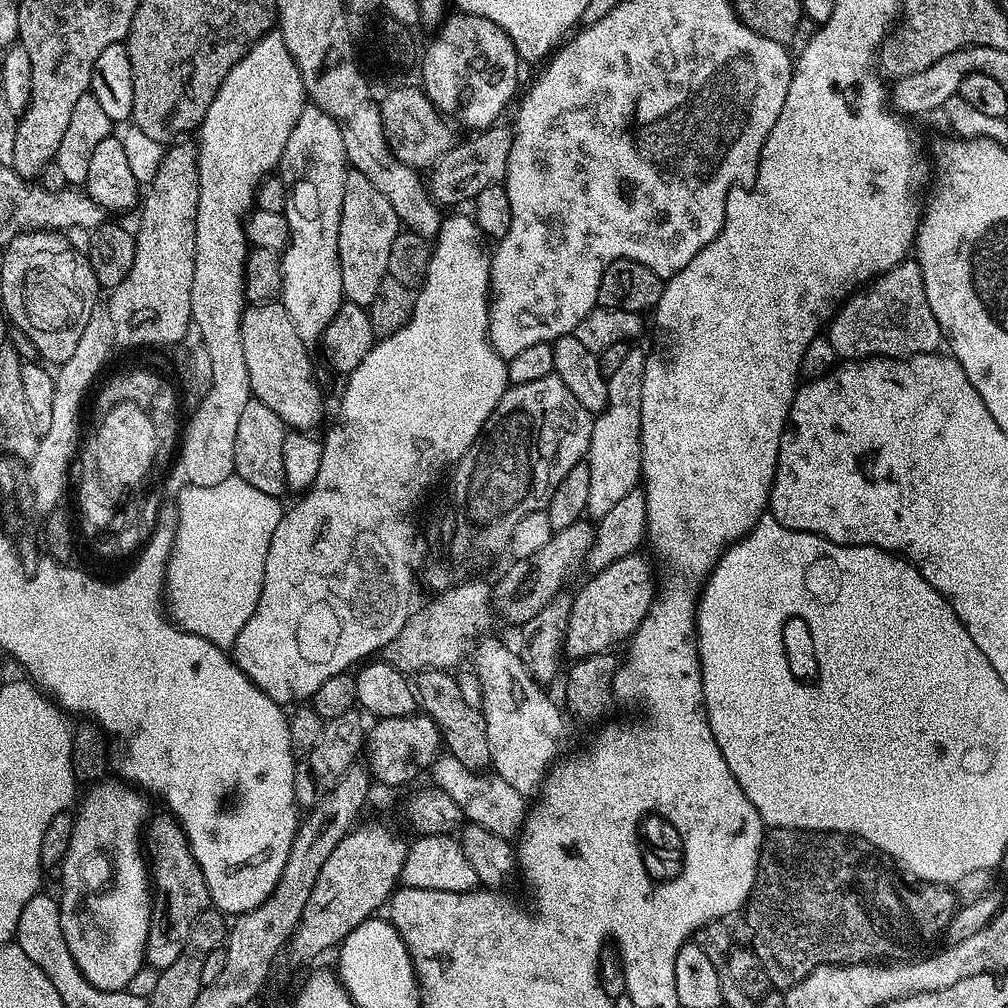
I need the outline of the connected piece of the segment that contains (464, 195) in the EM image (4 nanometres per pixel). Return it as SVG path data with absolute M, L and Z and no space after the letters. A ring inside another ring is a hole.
M493 126L477 131L469 140L461 139L442 158L438 158L426 176L429 196L441 206L464 204L475 200L476 196L491 184L503 181L508 169L513 129Z

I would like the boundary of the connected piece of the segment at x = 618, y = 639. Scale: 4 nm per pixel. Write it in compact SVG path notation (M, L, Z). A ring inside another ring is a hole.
M640 555L618 558L618 562L606 570L589 575L589 580L575 590L562 649L567 659L569 656L569 661L586 660L598 652L609 651L613 647L611 644L623 645L632 639L633 633L647 618L650 606L658 595L658 576L656 580L652 573L653 561L647 555Z

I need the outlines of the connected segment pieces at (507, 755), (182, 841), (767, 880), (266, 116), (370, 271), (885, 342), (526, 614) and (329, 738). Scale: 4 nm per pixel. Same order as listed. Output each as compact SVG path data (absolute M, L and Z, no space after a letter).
M481 639L474 651L474 671L478 674L478 682L482 686L482 702L480 708L484 713L486 722L486 738L490 741L491 771L514 786L518 794L526 798L541 791L544 778L548 775L549 768L557 763L560 752L560 735L564 732L564 716L560 708L547 696L541 683L534 679L526 666L520 660L519 651L507 648L500 640Z
M171 814L153 815L146 825L146 852L150 857L150 883L154 889L152 921L144 959L156 970L170 966L182 954L190 926L209 907L206 878L190 850L184 828Z
M768 828L758 854L758 870L754 878L754 886L751 894L748 895L748 903L743 909L742 917L744 916L745 922L748 923L748 932L752 935L750 947L755 952L758 962L762 962L769 985L776 990L790 989L823 964L900 962L911 957L913 955L911 952L915 948L930 943L935 938L936 932L928 928L928 900L920 896L921 885L919 883L907 884L899 874L901 875L890 863L887 853L877 851L875 845L861 836L851 836L849 832L799 832L793 828Z
M279 31L265 34L249 48L246 55L226 74L206 118L198 129L196 165L198 166L198 218L196 219L196 253L194 254L194 286L190 286L192 324L200 331L202 346L211 357L214 378L210 392L198 400L188 425L184 440L178 444L178 468L185 481L194 486L218 486L236 471L234 466L234 437L238 434L238 421L246 402L253 399L250 374L246 374L246 354L242 354L240 323L244 317L244 268L248 265L250 245L246 231L246 217L253 211L256 191L264 177L275 173L280 166L282 150L290 139L290 130L306 106L306 93L302 74L286 50Z
M349 170L346 174L346 190L342 194L342 218L338 230L338 258L342 270L344 299L350 304L365 306L374 302L382 278L388 275L390 246L401 231L400 219L394 214L394 206L362 175Z
M914 258L903 260L889 272L884 272L875 280L869 280L859 290L852 293L832 317L826 328L830 345L834 346L837 357L841 361L869 360L871 356L890 356L903 358L917 356L927 352L935 352L942 344L940 327L934 318L934 310L930 310L930 302L926 302L926 286L922 282L920 264Z
M582 519L574 522L574 526L566 526L566 530L553 532L550 542L546 542L542 550L534 550L530 558L513 559L512 565L505 570L504 577L492 584L495 615L501 621L509 620L515 626L521 626L534 618L534 614L538 614L556 595L565 591L564 583L579 568L585 567L588 551L595 537L595 527L587 519Z
M356 710L338 714L338 718L325 723L322 738L318 738L318 746L299 757L294 774L294 794L301 809L310 810L318 801L326 799L330 790L338 786L349 766L361 759L366 744L366 723L363 719L365 717Z

